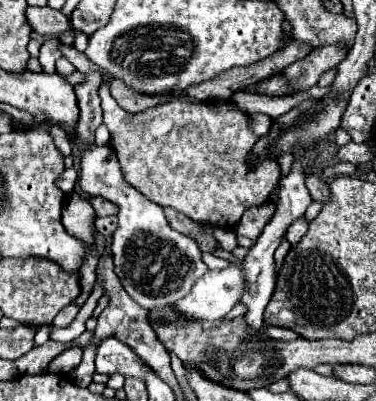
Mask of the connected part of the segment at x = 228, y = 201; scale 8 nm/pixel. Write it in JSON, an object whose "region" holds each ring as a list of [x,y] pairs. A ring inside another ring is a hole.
{"region":[[[106,75],[100,85],[100,99],[104,111],[104,123],[112,133],[112,147],[116,151],[118,163],[122,167],[124,179],[144,193],[150,201],[162,207],[174,207],[176,211],[184,213],[194,221],[210,221],[212,225],[234,225],[242,217],[244,209],[250,205],[258,205],[268,201],[272,195],[274,185],[280,179],[280,167],[274,161],[256,163],[256,167],[246,167],[246,157],[258,137],[248,127],[248,117],[238,111],[232,101],[226,99],[208,99],[198,103],[188,103],[184,99],[176,99],[142,113],[128,113],[116,105],[114,97],[110,95],[110,77]]]}

